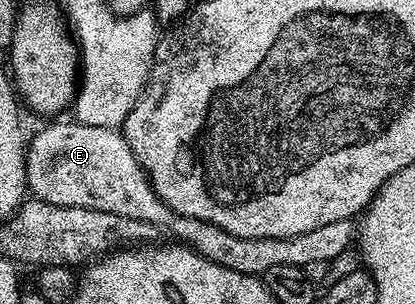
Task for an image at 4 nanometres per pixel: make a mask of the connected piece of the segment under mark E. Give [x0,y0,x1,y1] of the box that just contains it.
[26,119,356,275]

